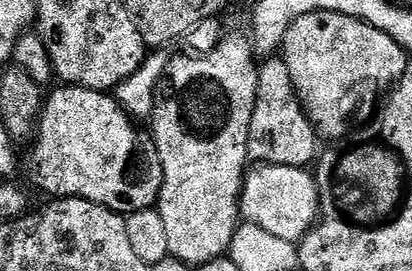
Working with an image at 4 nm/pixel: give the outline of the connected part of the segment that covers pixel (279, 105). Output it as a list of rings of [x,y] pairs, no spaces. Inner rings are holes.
[[[280,62],[262,66],[257,77],[257,104],[251,117],[249,153],[258,164],[308,168],[318,158],[319,136],[301,105],[289,70]]]

